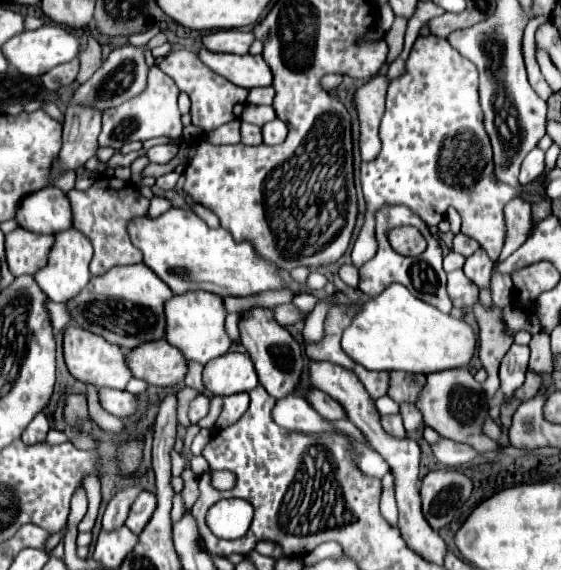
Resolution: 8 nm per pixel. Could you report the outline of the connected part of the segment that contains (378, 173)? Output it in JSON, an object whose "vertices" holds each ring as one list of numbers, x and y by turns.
{"vertices":[[419,36,405,62,403,76,395,78,387,90,387,106,379,126,379,138,383,148,371,162,361,164,361,190,365,196,365,222,353,246,353,264,361,266,377,252,373,214,385,204,405,204,413,208,428,226,437,226,445,220,447,208,455,208,461,216,461,232,481,244,481,248,493,260,493,248,497,248,497,216,503,216,503,208,513,198,521,197,521,189,503,184,495,178,493,152,489,136,483,128,483,110,479,104,479,72,471,60,465,60,447,40,437,36]]}

